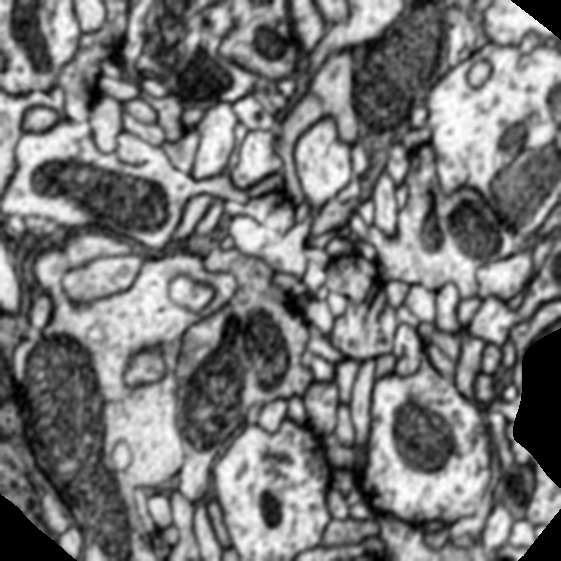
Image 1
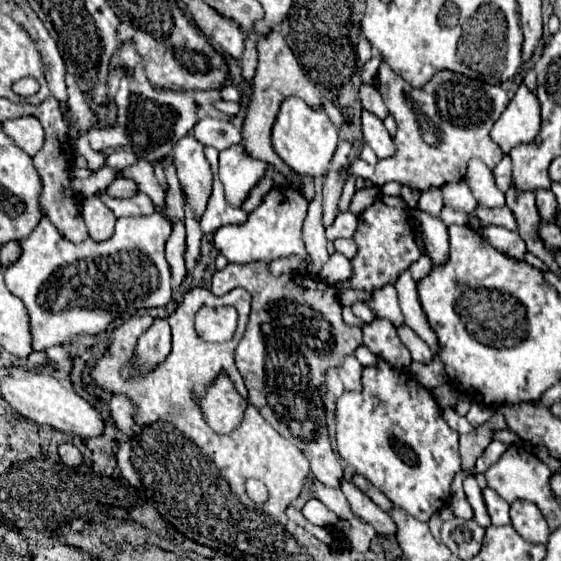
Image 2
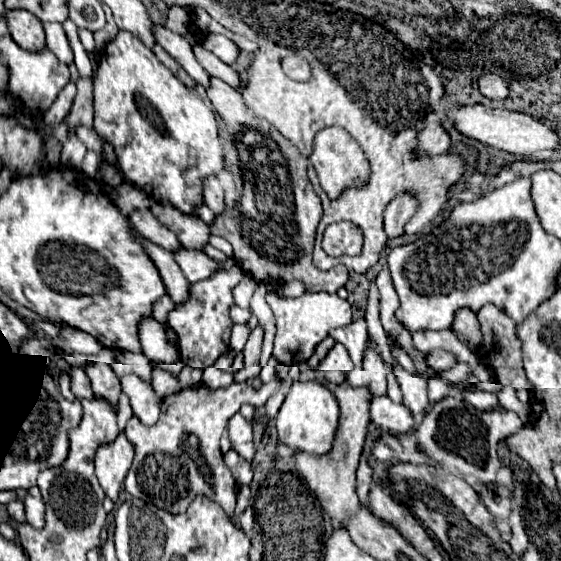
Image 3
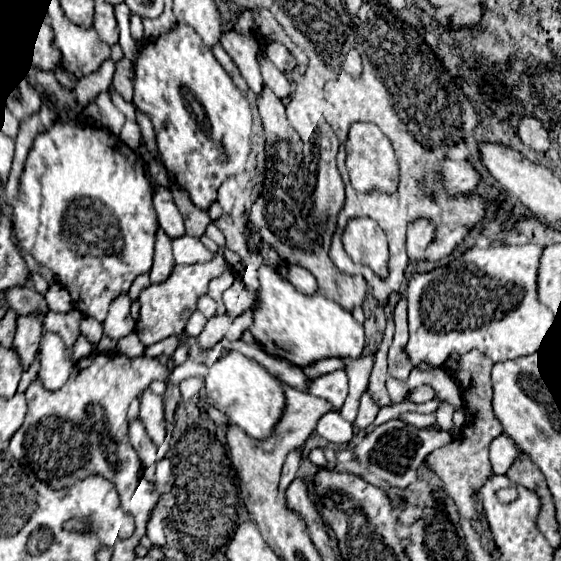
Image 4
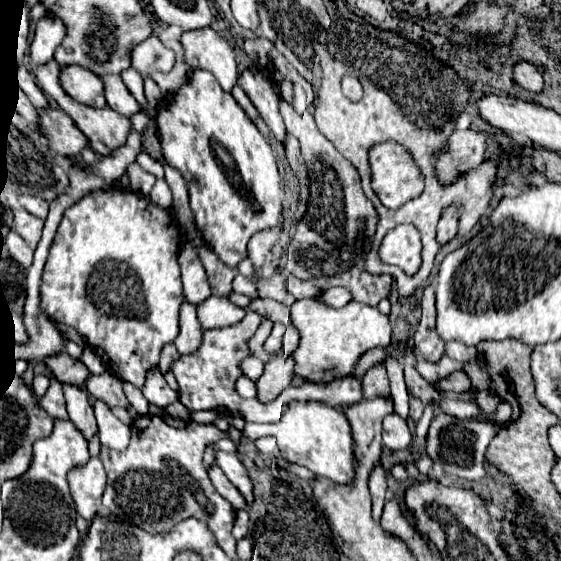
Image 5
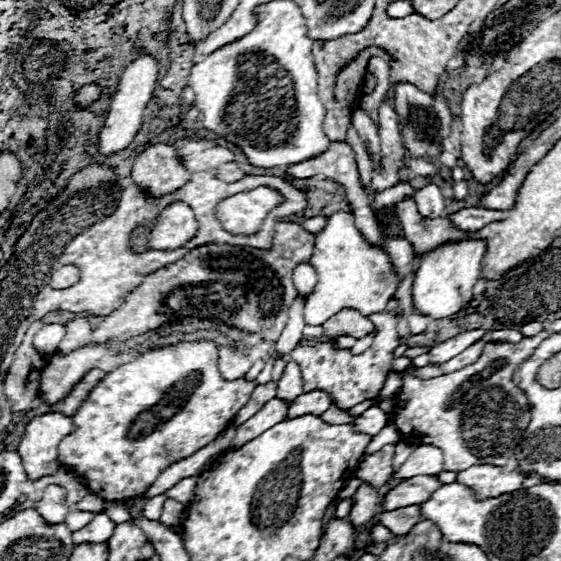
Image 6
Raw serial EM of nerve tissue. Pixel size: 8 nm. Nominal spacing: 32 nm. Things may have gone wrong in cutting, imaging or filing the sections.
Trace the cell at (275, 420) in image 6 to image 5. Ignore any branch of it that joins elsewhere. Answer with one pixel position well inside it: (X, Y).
(196, 290)

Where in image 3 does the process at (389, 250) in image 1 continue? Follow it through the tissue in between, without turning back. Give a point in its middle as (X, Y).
(180, 457)

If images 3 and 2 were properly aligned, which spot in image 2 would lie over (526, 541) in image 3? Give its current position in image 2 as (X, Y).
(97, 20)

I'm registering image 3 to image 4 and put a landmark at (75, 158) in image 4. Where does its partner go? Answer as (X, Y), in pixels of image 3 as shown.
(36, 208)

